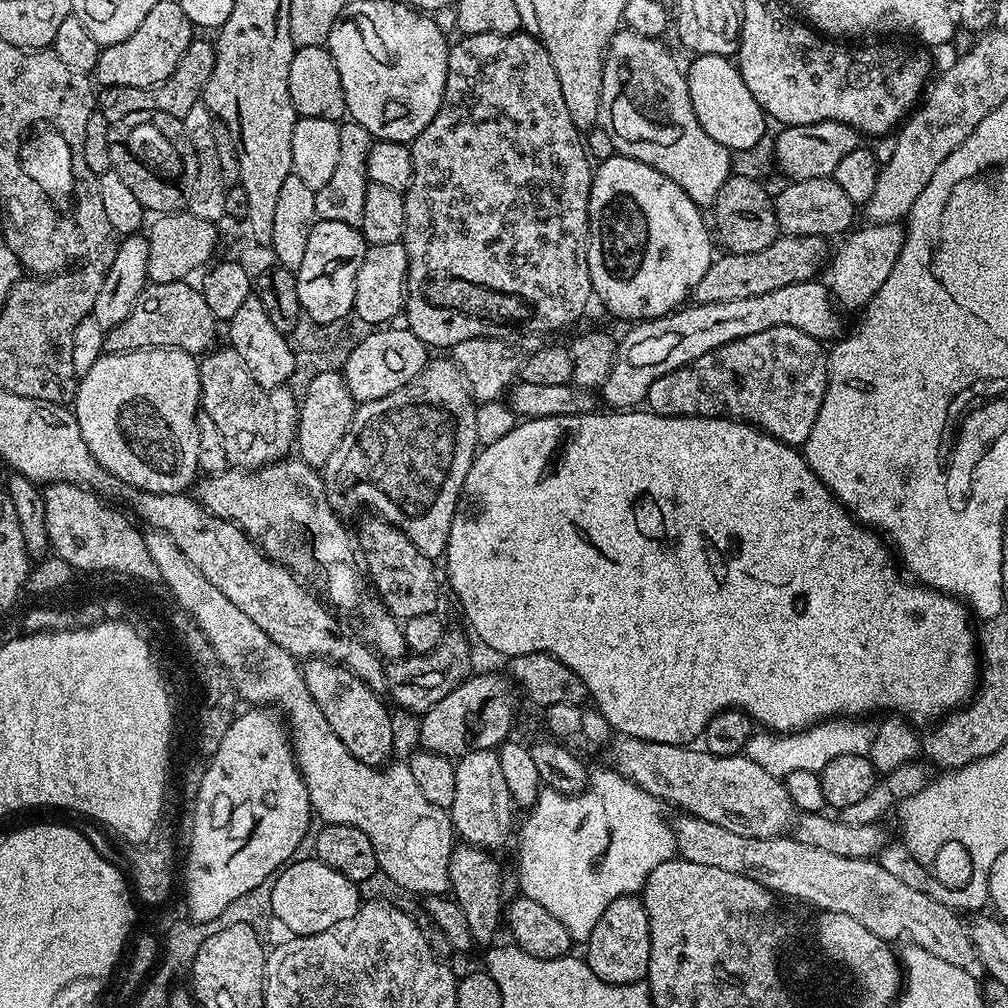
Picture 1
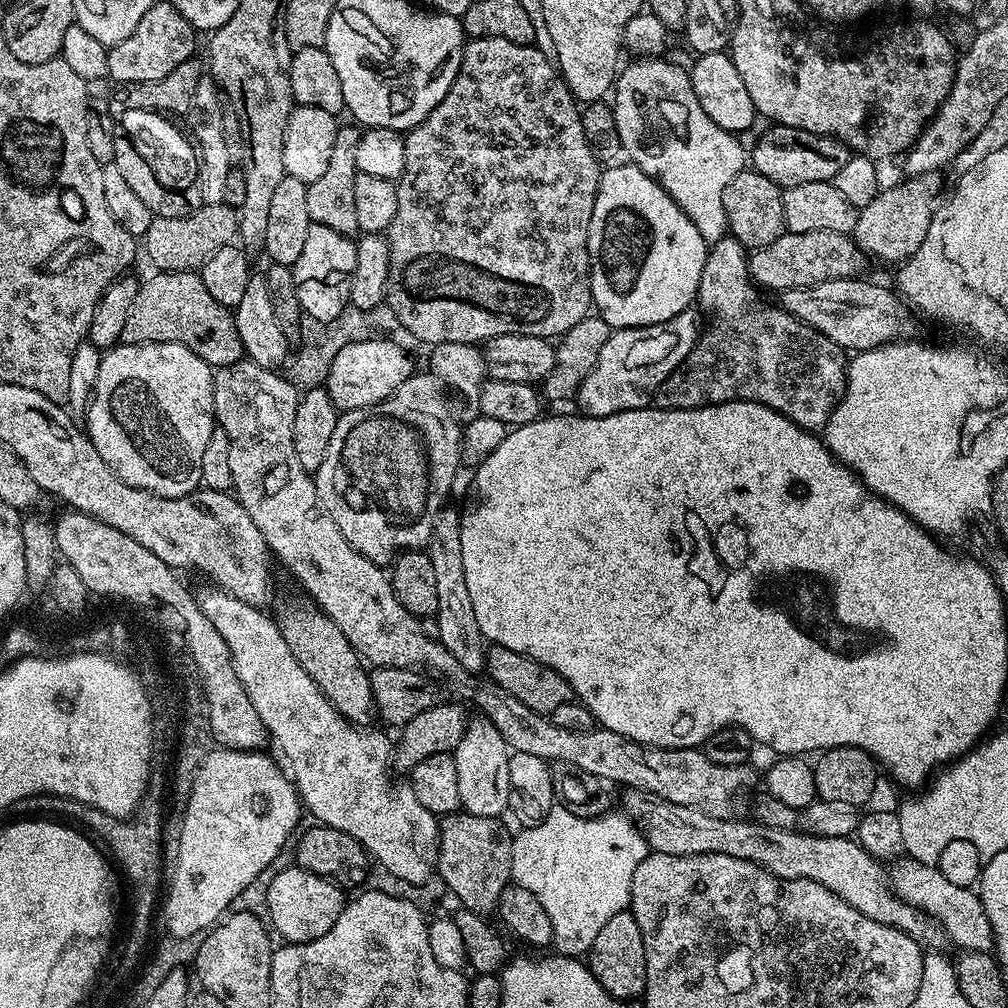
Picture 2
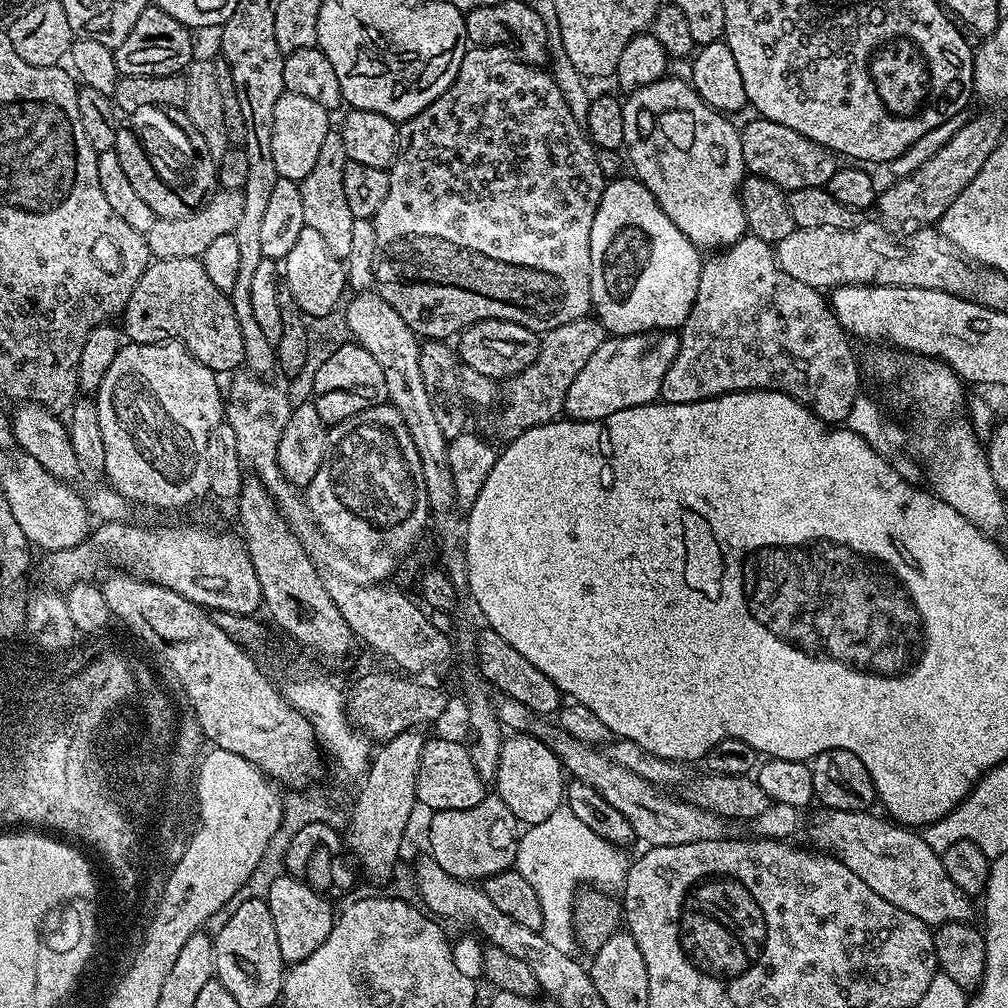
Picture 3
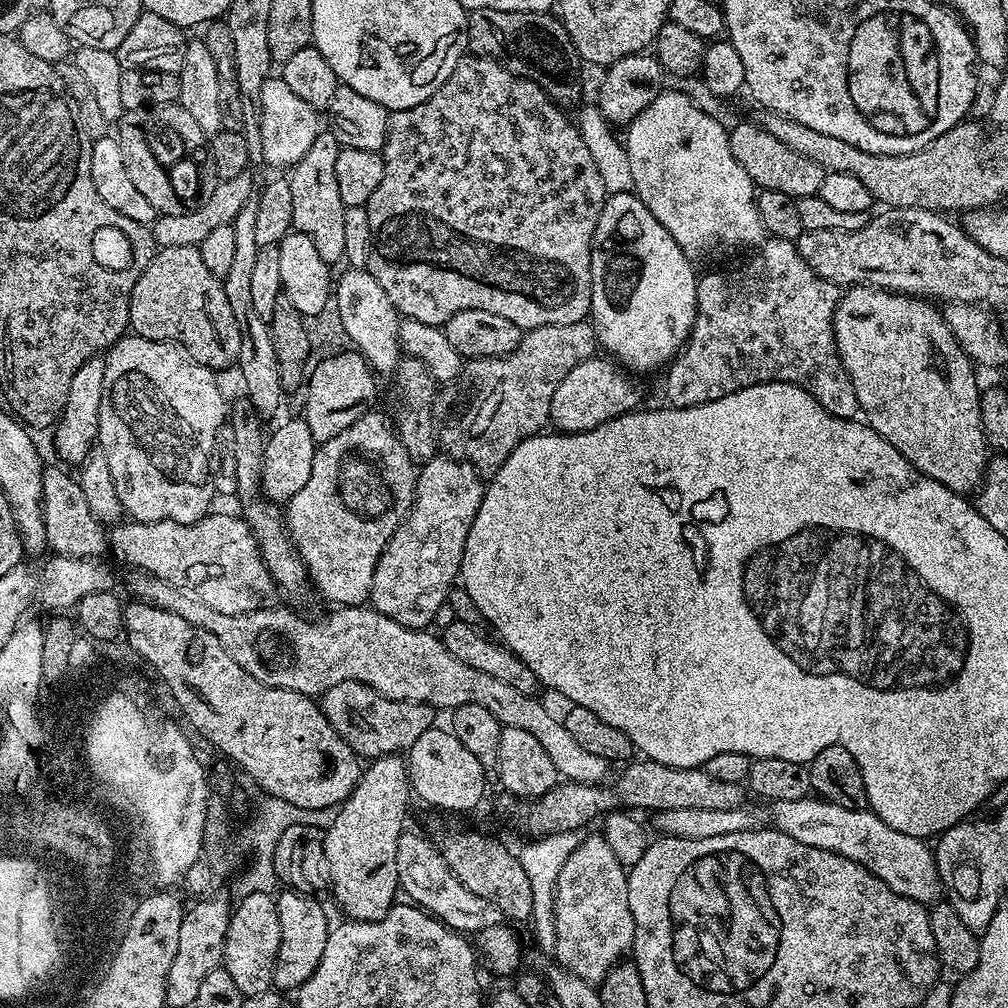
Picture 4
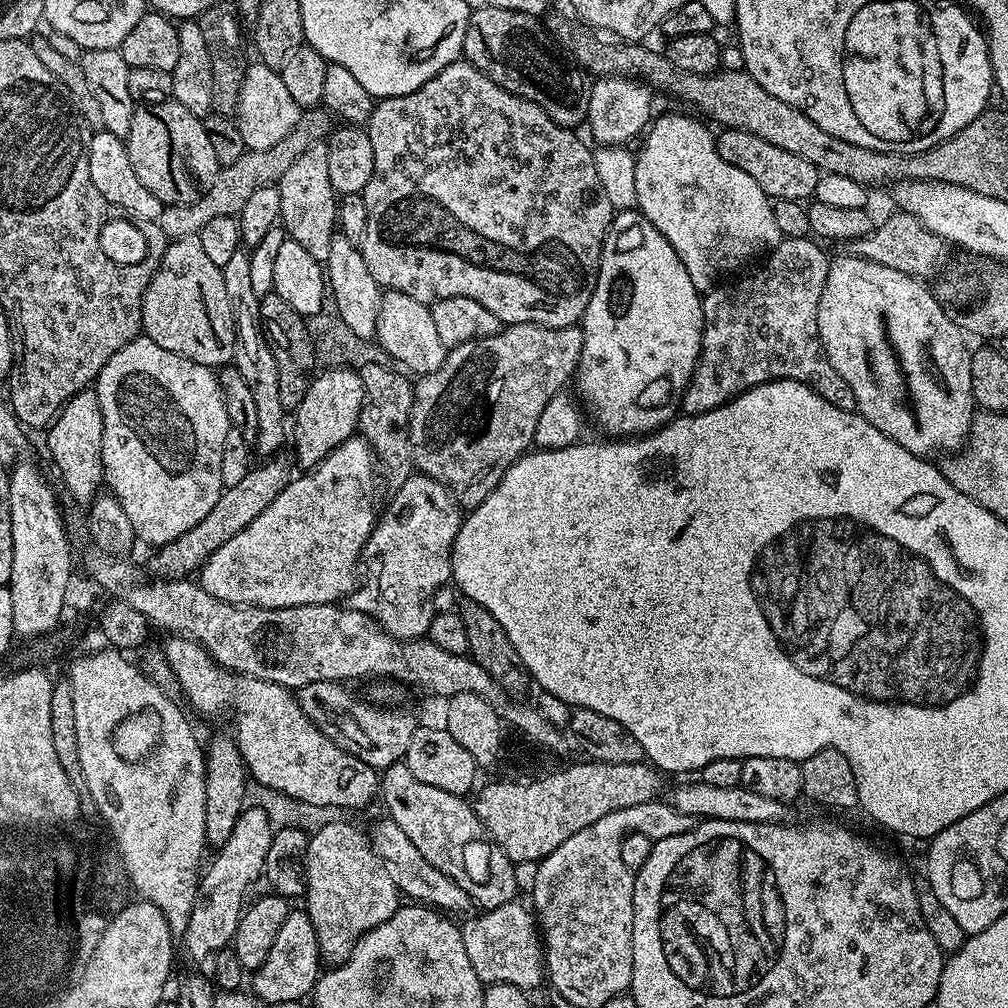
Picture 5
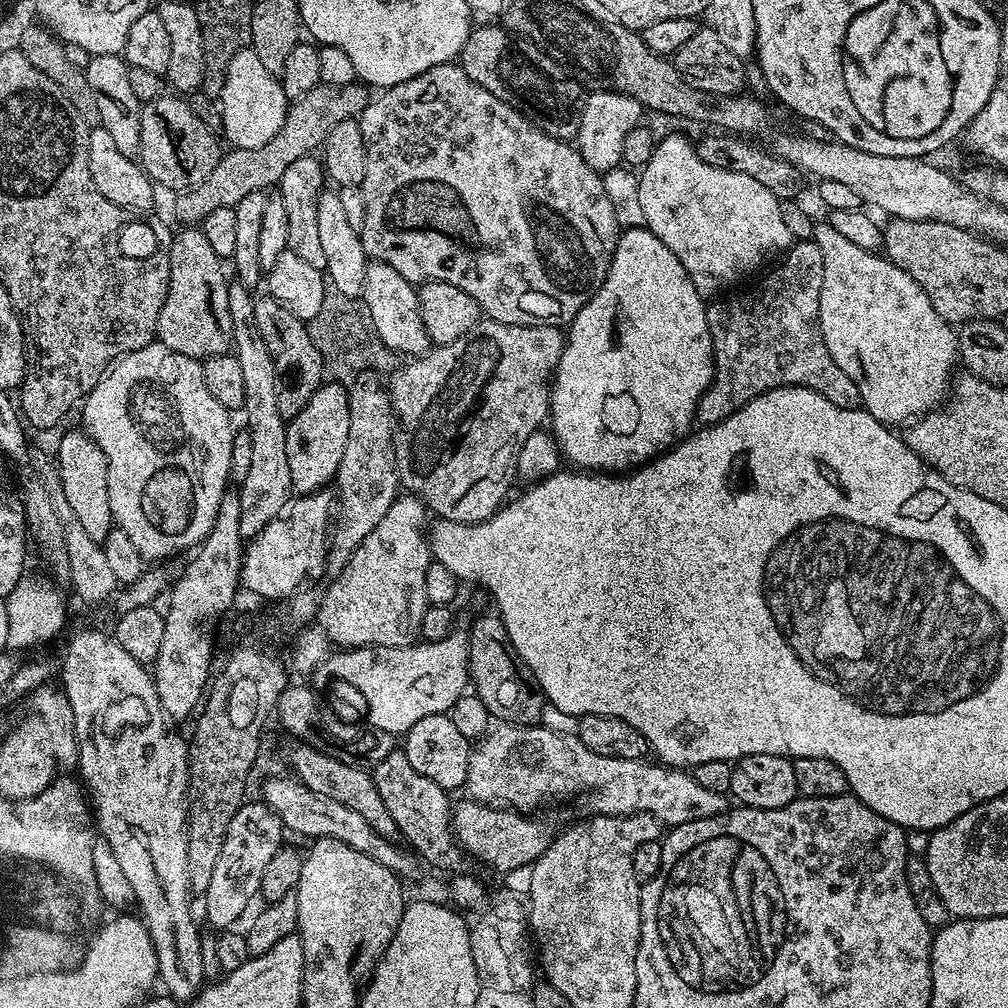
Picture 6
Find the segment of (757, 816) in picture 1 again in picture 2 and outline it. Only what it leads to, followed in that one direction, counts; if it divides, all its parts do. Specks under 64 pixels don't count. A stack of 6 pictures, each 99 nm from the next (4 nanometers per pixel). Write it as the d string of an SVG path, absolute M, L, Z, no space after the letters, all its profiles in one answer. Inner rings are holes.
M487 678L478 680L471 703L478 706L483 717L506 738L513 753L525 752L547 762L570 762L570 766L578 766L578 770L586 770L586 774L594 774L609 785L646 790L658 794L658 798L666 798L666 802L678 802L678 806L690 806L714 818L729 819L740 799L758 784L758 776L751 772L748 764L718 766L718 762L710 762L700 748L651 748L599 726L587 732L562 730L554 726L545 713L530 710L530 706L518 702L518 698L510 698L502 686Z

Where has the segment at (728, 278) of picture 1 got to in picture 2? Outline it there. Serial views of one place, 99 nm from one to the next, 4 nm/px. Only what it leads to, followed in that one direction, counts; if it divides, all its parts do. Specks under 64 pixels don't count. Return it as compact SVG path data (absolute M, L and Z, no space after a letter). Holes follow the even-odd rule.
M785 231L770 246L755 249L748 258L748 274L752 283L764 288L805 288L818 282L846 280L855 277L864 268L866 257L856 246L851 235L843 232L811 232L794 234Z

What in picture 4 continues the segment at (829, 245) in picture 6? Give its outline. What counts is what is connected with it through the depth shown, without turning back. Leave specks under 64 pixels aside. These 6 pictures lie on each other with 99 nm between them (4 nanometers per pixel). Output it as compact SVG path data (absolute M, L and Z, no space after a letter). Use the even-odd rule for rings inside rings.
M849 287L836 303L832 319L836 349L869 426L882 434L919 472L934 478L934 482L942 482L942 486L961 494L972 494L984 483L990 459L990 445L980 417L982 388L976 385L977 369L954 338L943 315L931 306L923 299L889 292L887 288Z

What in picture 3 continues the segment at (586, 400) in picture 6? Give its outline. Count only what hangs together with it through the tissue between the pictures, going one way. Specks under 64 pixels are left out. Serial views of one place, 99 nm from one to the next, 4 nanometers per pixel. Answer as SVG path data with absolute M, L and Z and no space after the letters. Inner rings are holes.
M612 178L605 183L594 226L590 230L590 286L595 319L604 325L605 333L632 336L636 332L679 330L686 322L698 294L698 278L702 263L701 249L695 248L666 218L654 194L646 190L641 180Z

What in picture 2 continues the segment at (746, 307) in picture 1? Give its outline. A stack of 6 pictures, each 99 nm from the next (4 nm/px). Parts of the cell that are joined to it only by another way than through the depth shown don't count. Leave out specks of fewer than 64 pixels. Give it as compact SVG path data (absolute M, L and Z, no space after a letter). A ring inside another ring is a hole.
M864 278L818 282L805 288L786 288L779 293L778 304L794 318L818 330L818 334L826 334L830 342L848 354L909 339L913 335L913 313L909 305L891 287L883 288L880 284L860 279ZM692 310L654 326L615 329L609 335L606 346L602 346L602 354L598 354L594 370L586 374L582 386L576 391L574 404L580 407L577 409L585 416L609 416L649 407L662 382L666 382L668 375L684 361L686 354L690 354L700 339L701 331L701 317Z

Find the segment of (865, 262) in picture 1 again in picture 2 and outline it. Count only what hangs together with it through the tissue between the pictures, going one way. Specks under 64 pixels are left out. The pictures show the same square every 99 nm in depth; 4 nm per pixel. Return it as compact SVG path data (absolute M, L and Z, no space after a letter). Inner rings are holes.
M937 171L905 179L905 184L885 187L874 202L870 202L870 206L859 209L858 222L850 235L865 257L872 259L873 256L876 260L885 260L896 266L907 261L918 246L922 246L922 238L926 238L926 230L930 230L934 202L942 196L940 177L941 173Z

